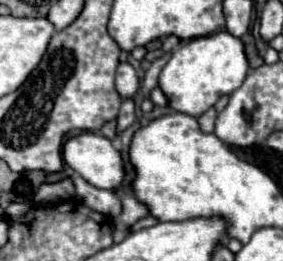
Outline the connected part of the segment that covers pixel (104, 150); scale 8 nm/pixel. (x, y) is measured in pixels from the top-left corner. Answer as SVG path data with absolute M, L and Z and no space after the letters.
M81 132L69 138L63 146L63 158L95 188L115 192L123 184L123 158L111 140L97 132Z

